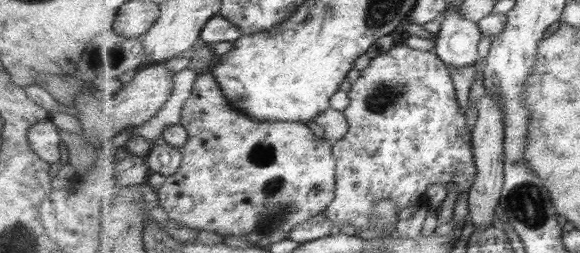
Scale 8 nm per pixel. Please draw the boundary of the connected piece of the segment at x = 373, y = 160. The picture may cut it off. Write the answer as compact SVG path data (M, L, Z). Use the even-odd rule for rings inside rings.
M406 43L393 46L387 53L383 53L370 60L368 66L360 71L359 78L352 83L349 91L350 105L345 110L344 115L348 119L350 126L347 136L336 142L333 148L334 157L336 158L336 196L332 201L332 204L326 209L325 214L335 225L335 233L339 233L338 225L352 225L356 230L374 229L372 225L372 217L376 211L376 203L383 198L387 198L394 203L394 208L397 211L405 209L411 201L418 201L422 205L425 205L425 193L427 193L427 187L432 183L439 183L445 187L446 183L454 182L456 184L457 194L467 191L470 192L472 185L477 181L477 165L474 155L474 151L471 151L471 147L474 147L473 135L474 131L471 131L469 135L469 129L467 129L467 119L463 111L459 109L459 103L457 103L457 93L455 93L455 85L453 85L453 78L449 66L432 51L421 51L420 49L411 49Z

